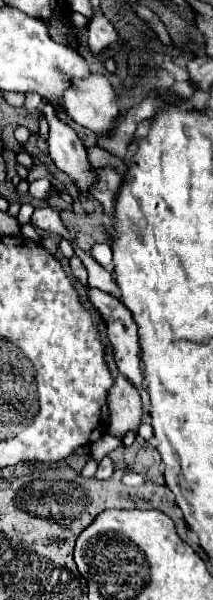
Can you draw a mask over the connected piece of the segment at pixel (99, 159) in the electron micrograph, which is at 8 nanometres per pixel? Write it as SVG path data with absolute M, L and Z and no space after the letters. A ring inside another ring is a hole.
M97 145L87 149L87 157L89 157L89 163L91 163L93 167L115 167L115 169L119 169L121 175L127 171L127 165L125 165L123 159L117 159L115 155L107 153L105 149L101 149L101 147L97 147Z

